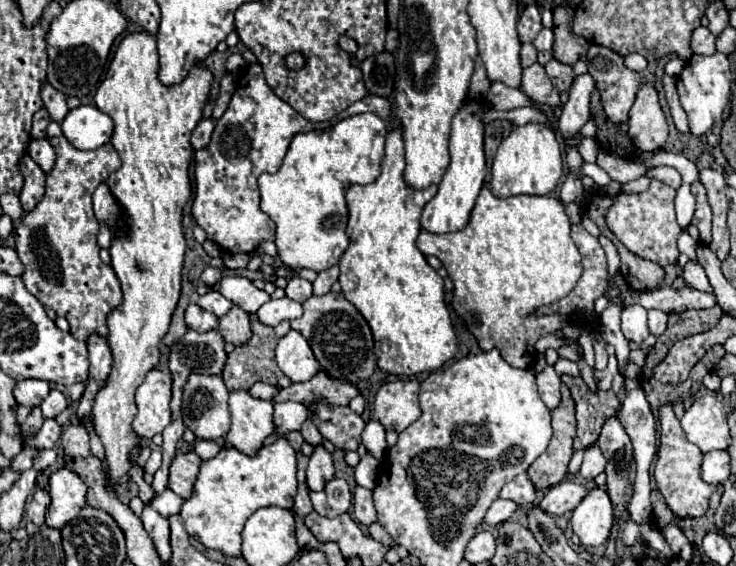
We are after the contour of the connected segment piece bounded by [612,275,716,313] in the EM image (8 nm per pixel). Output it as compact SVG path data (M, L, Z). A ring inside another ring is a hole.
M616 275L612 281L622 289L624 305L640 303L646 309L662 309L666 313L672 313L672 311L680 313L686 309L710 309L716 305L716 297L710 293L704 293L704 291L692 291L686 287L674 291L670 285L664 285L654 291L632 293L632 289L628 289L628 285L624 285L624 279L620 275Z

